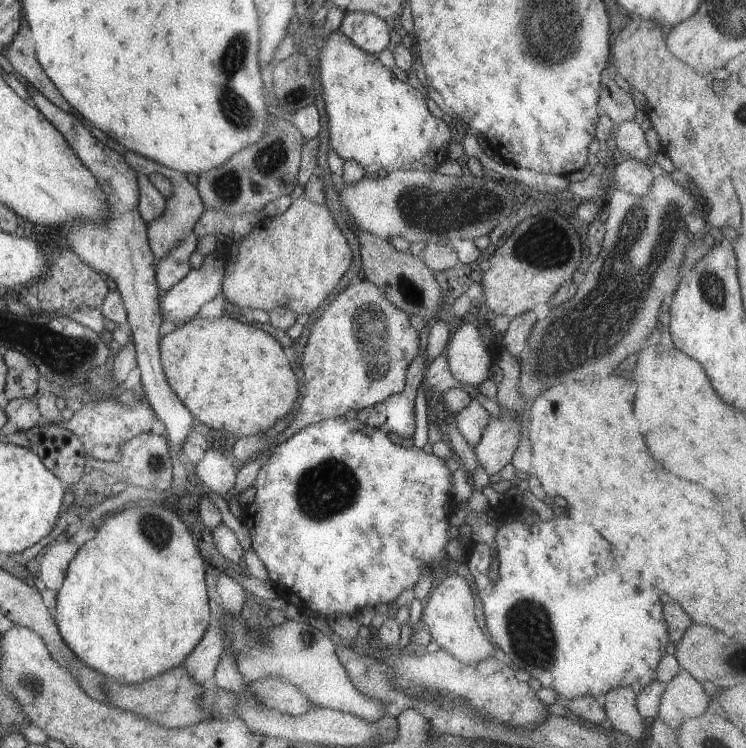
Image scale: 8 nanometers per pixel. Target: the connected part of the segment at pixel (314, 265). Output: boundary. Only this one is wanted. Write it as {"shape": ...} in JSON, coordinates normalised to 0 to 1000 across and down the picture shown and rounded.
{"shape":[[[401,257],[395,261],[390,274],[379,286],[375,286],[375,289],[357,291],[355,294],[349,294],[340,306],[332,314],[330,314],[327,321],[319,324],[322,325],[320,341],[318,342],[316,348],[307,345],[307,341],[304,342],[302,365],[298,373],[299,384],[296,390],[303,394],[303,406],[310,413],[312,413],[314,409],[320,409],[322,412],[335,412],[338,414],[355,414],[361,418],[367,410],[382,410],[386,408],[398,420],[398,422],[408,418],[416,421],[424,416],[426,409],[429,409],[429,405],[440,397],[445,388],[450,385],[450,381],[453,377],[456,377],[458,369],[464,366],[464,362],[469,356],[472,342],[469,329],[466,328],[466,321],[461,317],[461,313],[458,309],[456,309],[456,305],[450,302],[450,297],[448,295],[448,291],[445,291],[445,286],[442,286],[442,281],[437,273],[424,273],[422,270],[418,270],[417,267],[413,267],[410,263],[405,262]]]}

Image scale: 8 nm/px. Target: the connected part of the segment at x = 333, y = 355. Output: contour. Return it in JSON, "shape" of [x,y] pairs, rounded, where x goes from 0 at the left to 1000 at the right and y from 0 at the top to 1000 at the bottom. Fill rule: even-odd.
{"shape":[[[473,376],[446,401],[445,406],[438,409],[418,437],[403,484],[406,496],[410,497],[410,527],[399,545],[399,556],[370,588],[381,591],[413,568],[437,560],[461,557],[469,547],[481,549],[501,543],[523,528],[542,521],[546,495],[552,480],[560,473],[560,465],[563,465],[563,448],[550,434],[548,422],[528,409],[500,377]]]}

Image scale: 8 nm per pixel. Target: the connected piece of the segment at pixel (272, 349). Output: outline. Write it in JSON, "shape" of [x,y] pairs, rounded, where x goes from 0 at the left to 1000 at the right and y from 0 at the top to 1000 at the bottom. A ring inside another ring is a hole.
{"shape":[[[292,421],[284,426],[272,426],[264,422],[257,424],[248,429],[244,436],[235,439],[231,444],[216,451],[213,467],[216,471],[217,492],[220,493],[225,513],[241,531],[249,545],[259,553],[259,559],[268,561],[268,564],[276,567],[283,574],[311,578],[316,588],[322,584],[334,584],[335,582],[345,582],[346,579],[358,576],[359,572],[367,570],[370,561],[375,561],[379,556],[383,556],[391,548],[394,537],[399,535],[399,508],[389,488],[389,483],[386,483],[383,473],[381,473],[381,467],[375,461],[375,457],[367,453],[361,445],[351,443],[349,437],[342,439],[339,434],[324,432],[319,425],[308,425],[303,421],[298,424]]]}

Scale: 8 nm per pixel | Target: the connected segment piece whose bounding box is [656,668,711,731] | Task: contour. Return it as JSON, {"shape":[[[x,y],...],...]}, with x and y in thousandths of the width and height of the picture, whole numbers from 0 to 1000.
{"shape":[[[913,893],[912,898],[894,912],[879,960],[895,968],[903,977],[905,973],[912,973],[918,961],[945,953],[953,932],[946,929],[941,916],[925,898]]]}

